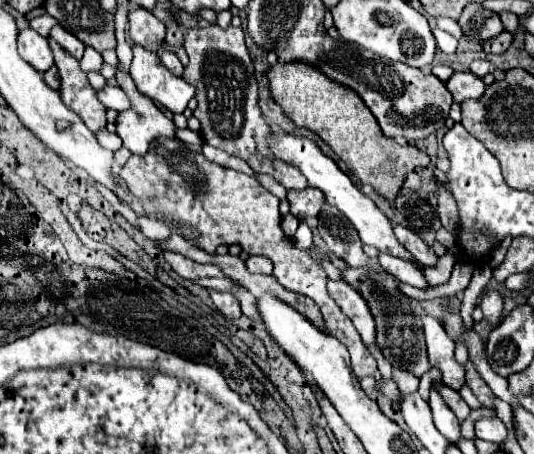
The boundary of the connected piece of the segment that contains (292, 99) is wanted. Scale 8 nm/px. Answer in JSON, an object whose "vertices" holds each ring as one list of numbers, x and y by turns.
{"vertices":[[277,63,275,67,271,67,267,71,267,79,271,83,271,95,273,95,275,103,281,105,285,115,297,127,303,127,303,129,317,133,333,149,333,153,347,165,347,171,351,175,355,175,363,185,371,185,385,199,393,201,399,195,399,189,401,189,409,171,415,171,417,167,429,165,427,153,423,153,415,145,409,145,409,143,399,145,395,139,385,137,381,133,381,127,377,125,377,119,373,117,373,113,369,113,369,109,365,109,365,105,361,105,361,99,357,97,357,93,349,93,349,89,345,89,343,85,333,85,333,81,325,81,325,77,321,77,321,73,317,73,317,69,305,69,305,65,281,65,281,63]]}

